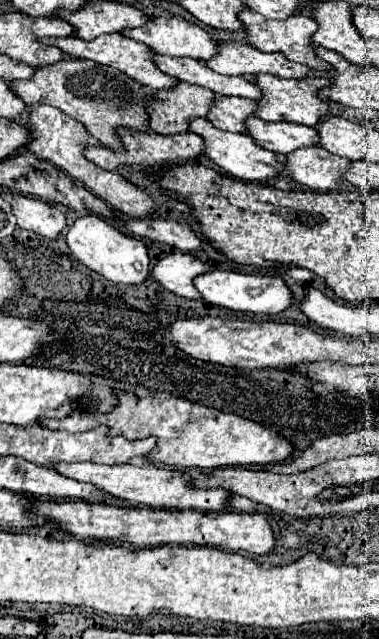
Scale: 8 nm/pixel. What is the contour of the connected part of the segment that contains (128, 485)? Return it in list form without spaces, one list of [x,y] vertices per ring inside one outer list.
[[[56,463],[52,465],[54,471],[62,473],[64,477],[76,479],[80,483],[92,483],[100,491],[130,501],[132,505],[144,507],[164,507],[164,509],[196,509],[196,511],[222,511],[230,493],[224,489],[196,489],[192,487],[180,471],[144,465],[134,467],[128,463],[122,465],[96,465],[96,463]]]

